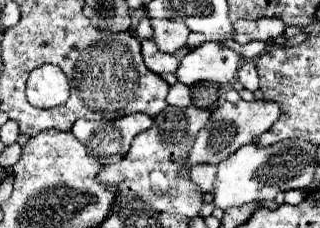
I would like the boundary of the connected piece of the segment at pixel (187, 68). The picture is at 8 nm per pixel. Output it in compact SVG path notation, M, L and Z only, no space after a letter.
M204 43L198 49L190 49L176 71L178 81L184 85L196 85L202 81L226 85L236 77L242 57L218 43Z

